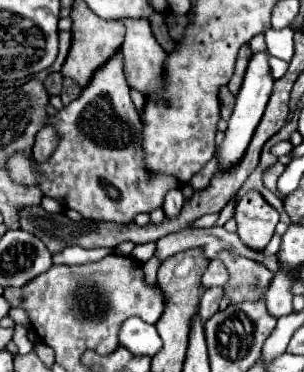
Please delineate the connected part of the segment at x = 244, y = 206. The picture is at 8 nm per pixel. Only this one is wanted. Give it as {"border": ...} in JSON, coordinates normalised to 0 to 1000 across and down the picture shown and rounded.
{"border":[[[816,513],[789,530],[770,589],[783,605],[789,642],[816,664],[862,675],[888,653],[921,578],[849,513]]]}

